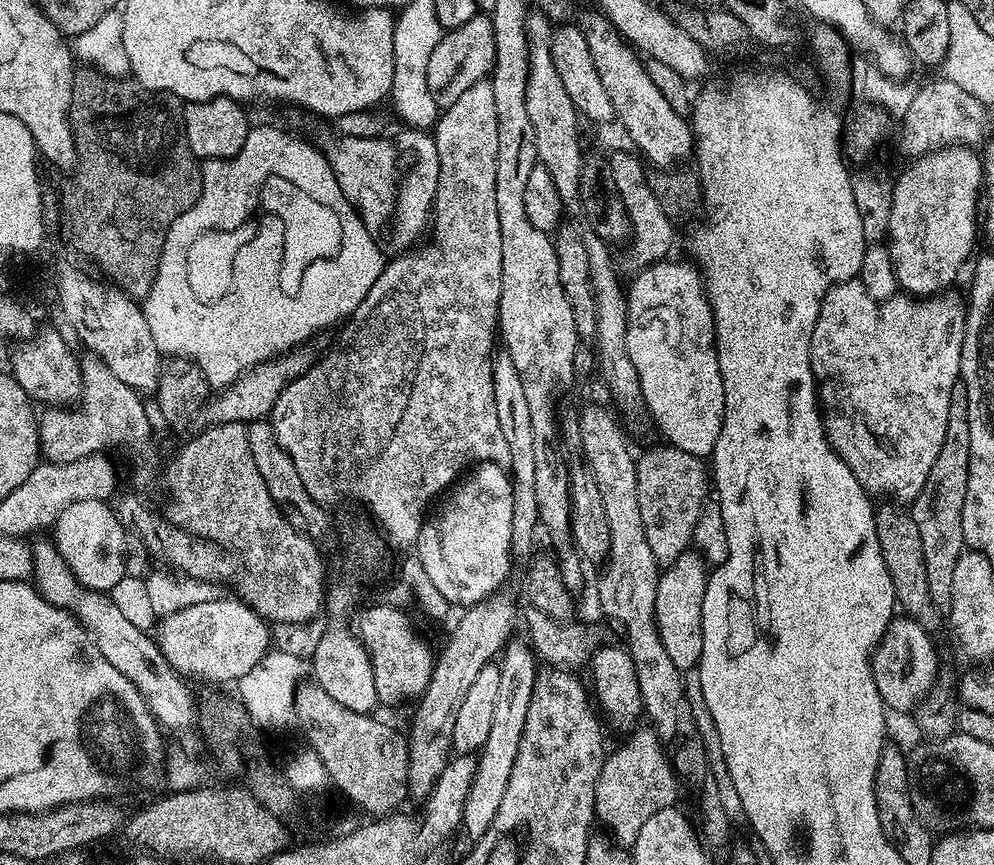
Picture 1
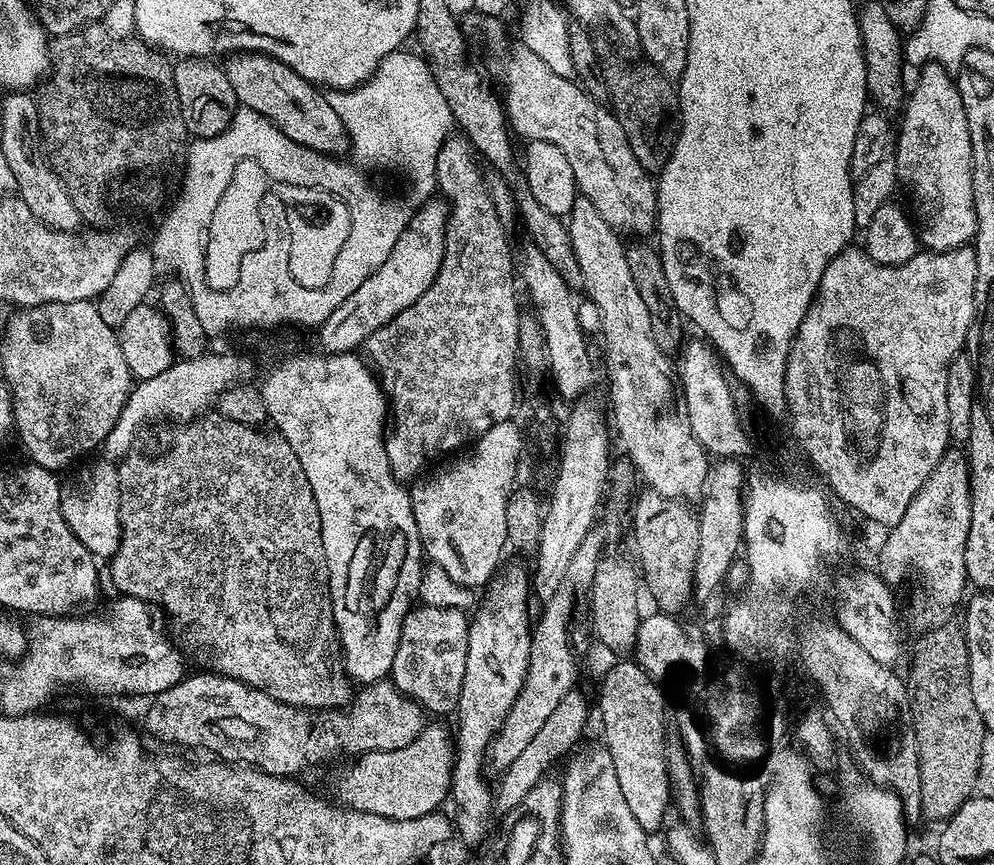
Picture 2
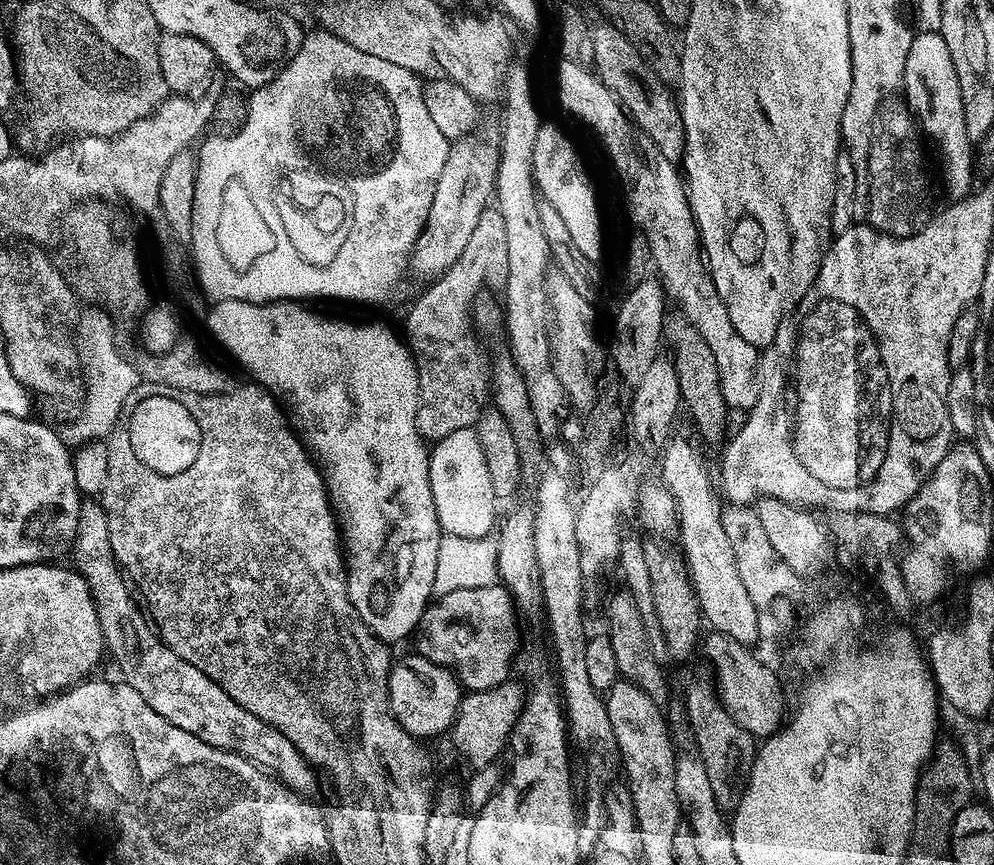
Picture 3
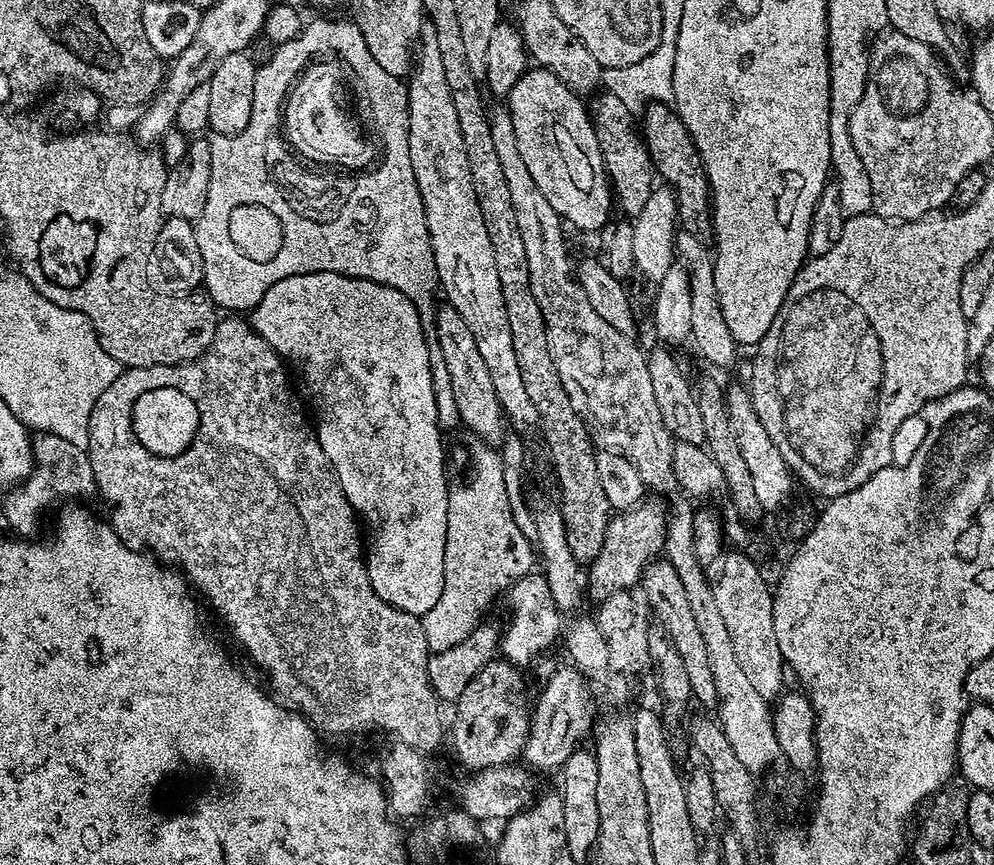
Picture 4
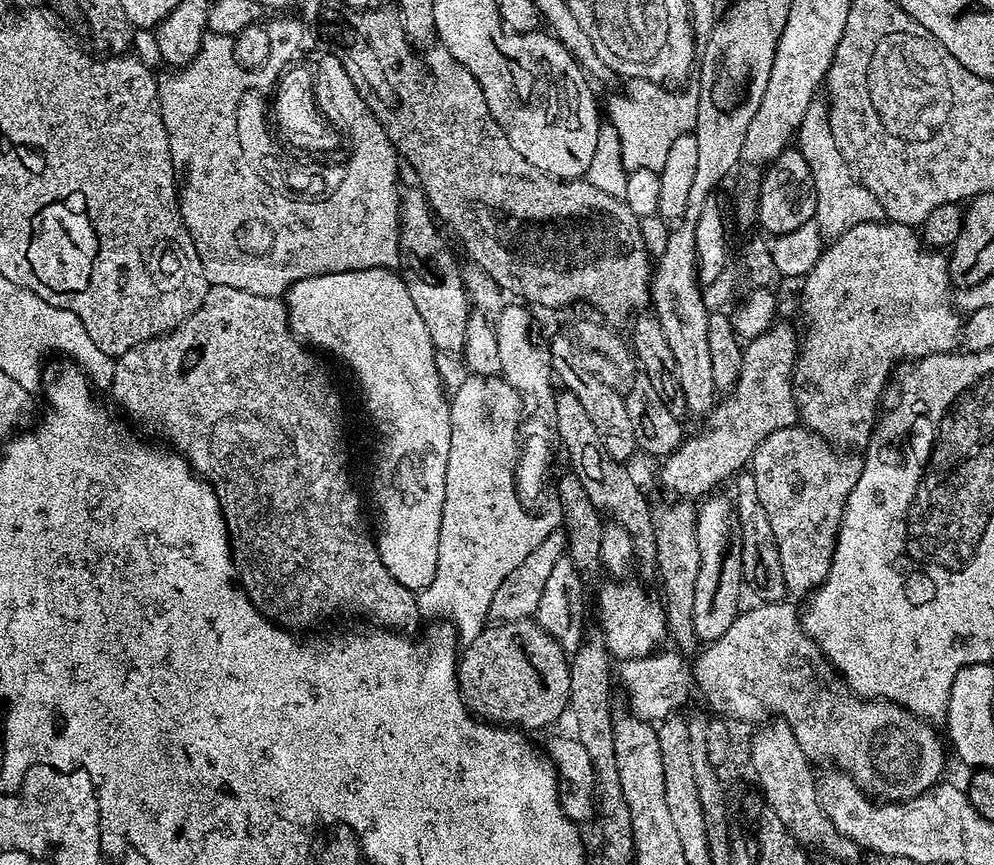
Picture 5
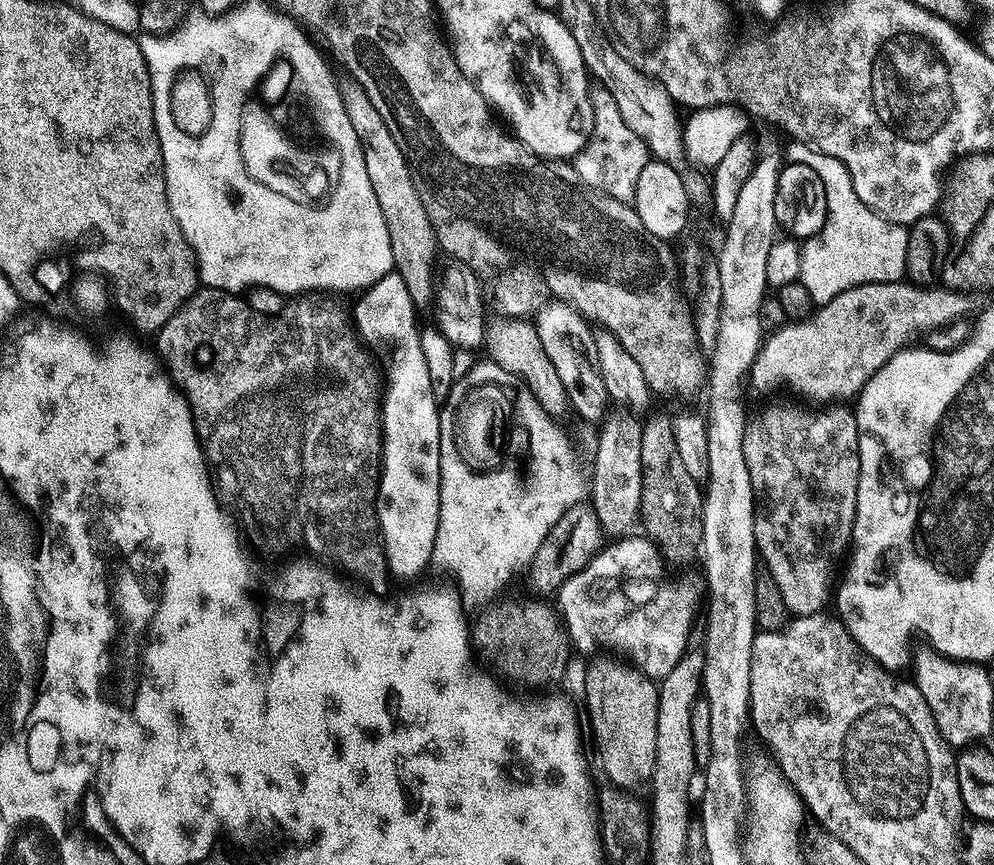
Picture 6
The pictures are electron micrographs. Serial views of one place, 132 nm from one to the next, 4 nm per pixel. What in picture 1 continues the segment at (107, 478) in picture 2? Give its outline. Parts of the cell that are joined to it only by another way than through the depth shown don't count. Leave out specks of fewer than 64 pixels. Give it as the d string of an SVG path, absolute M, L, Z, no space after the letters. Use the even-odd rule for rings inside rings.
M87 499L66 506L56 517L52 531L54 531L53 544L60 552L60 556L70 565L77 580L85 588L109 592L128 574L128 568L126 568L126 538L128 538L128 534L119 516L116 515L115 509L107 501Z

